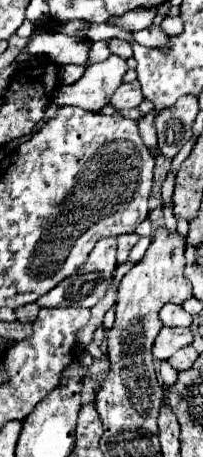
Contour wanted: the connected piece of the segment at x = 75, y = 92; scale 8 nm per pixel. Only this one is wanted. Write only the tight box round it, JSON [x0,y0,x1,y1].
[52,55,128,113]

